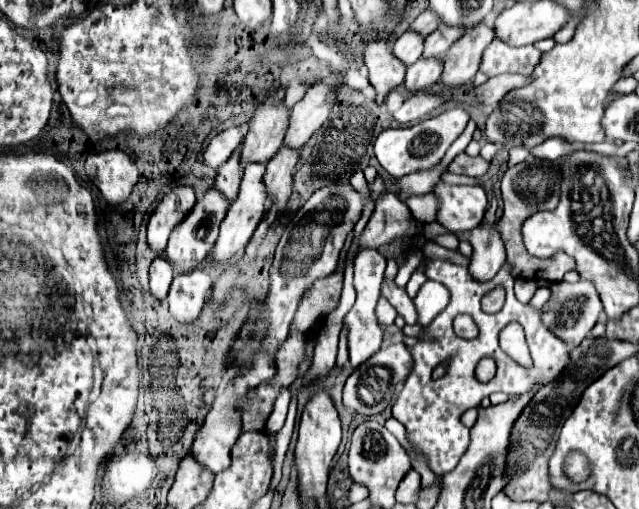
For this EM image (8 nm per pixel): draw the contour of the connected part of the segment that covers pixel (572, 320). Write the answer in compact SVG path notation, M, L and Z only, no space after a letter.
M580 279L578 283L572 283L572 285L566 281L552 283L550 289L552 289L552 297L540 311L544 327L550 329L552 333L556 333L556 337L560 337L562 341L576 347L576 345L580 345L580 341L584 341L588 337L590 329L596 325L596 321L602 313L602 303L596 293L596 287L590 281Z

